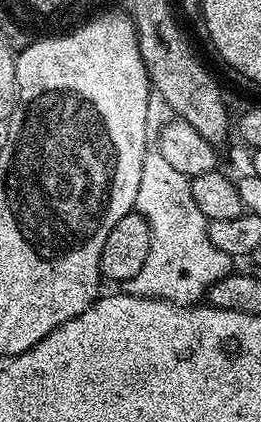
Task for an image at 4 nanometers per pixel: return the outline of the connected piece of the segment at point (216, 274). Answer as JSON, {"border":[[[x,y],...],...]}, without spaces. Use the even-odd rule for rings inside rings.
{"border":[[[148,152],[143,161],[135,210],[147,221],[151,233],[149,252],[145,264],[141,264],[141,272],[122,283],[122,293],[189,306],[198,303],[210,286],[232,273],[233,259],[209,240],[207,217],[193,201],[191,178],[177,172],[157,152]]]}

